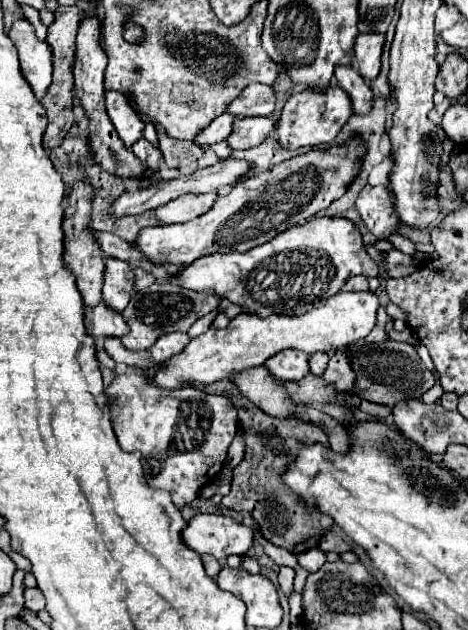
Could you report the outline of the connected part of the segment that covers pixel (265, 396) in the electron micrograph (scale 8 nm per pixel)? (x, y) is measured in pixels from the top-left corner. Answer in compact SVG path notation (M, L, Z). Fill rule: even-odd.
M266 367L246 369L244 373L236 373L236 377L230 377L238 385L238 389L248 395L248 399L268 411L268 415L274 417L288 417L294 415L294 405L290 403L288 395L284 393L284 387L268 373Z

